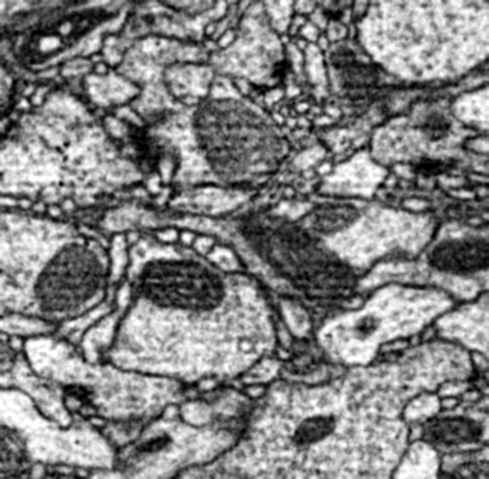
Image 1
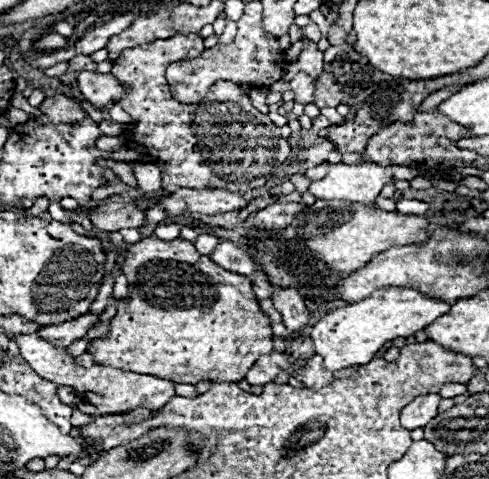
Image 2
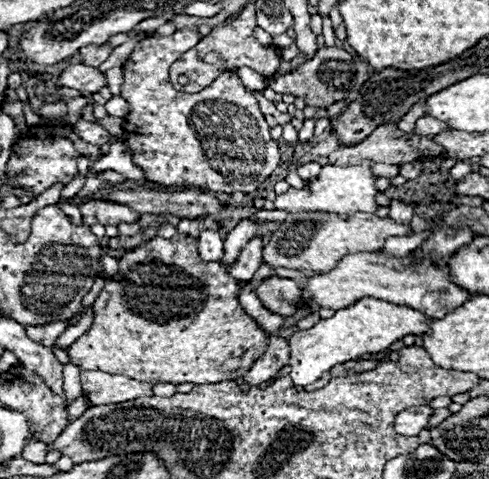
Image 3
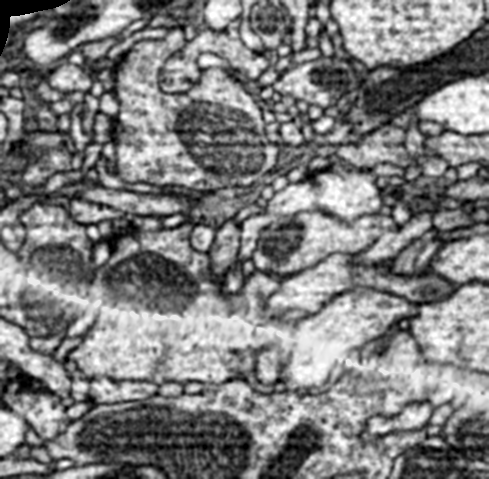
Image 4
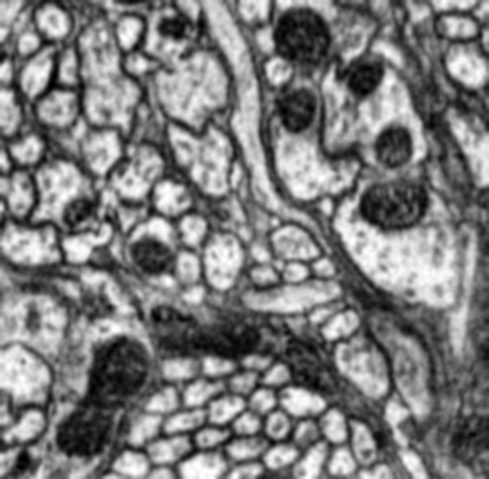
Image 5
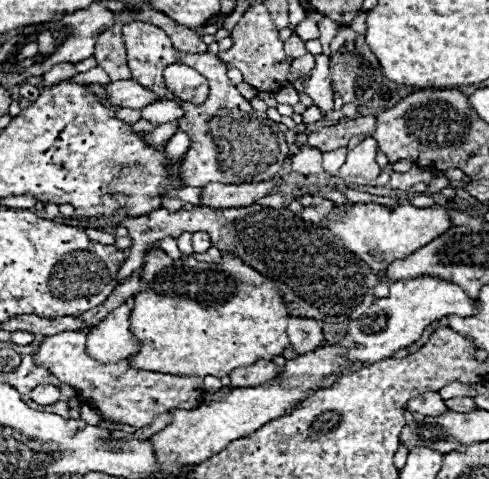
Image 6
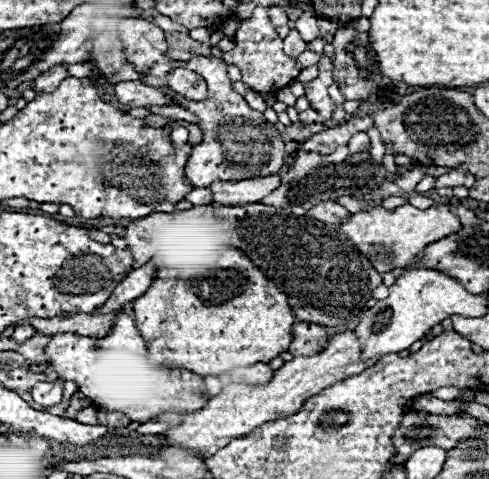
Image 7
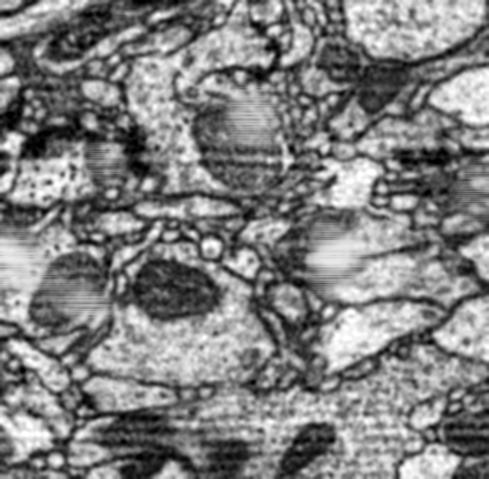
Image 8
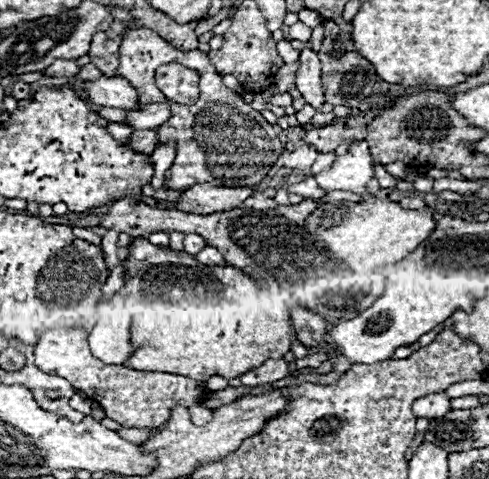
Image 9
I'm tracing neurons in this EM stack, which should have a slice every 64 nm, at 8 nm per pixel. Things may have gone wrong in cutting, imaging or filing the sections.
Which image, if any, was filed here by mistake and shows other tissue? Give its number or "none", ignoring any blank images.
5

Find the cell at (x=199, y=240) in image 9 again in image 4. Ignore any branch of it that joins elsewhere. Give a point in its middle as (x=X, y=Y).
(x=202, y=236)

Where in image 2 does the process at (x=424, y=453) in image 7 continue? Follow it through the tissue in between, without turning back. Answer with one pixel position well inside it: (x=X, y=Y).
(x=414, y=477)

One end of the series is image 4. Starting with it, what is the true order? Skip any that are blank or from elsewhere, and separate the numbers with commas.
4, 3, 8, 2, 1, 9, 6, 7

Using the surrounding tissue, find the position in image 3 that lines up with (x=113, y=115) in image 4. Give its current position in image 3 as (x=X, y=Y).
(x=123, y=113)

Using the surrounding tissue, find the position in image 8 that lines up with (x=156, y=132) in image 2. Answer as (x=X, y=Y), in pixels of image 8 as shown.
(x=164, y=138)

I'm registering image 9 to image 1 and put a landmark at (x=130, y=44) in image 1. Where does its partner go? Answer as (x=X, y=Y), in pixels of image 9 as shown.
(x=122, y=44)

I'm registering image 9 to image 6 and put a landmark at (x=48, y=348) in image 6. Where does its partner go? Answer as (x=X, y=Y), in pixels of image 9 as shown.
(x=56, y=347)

